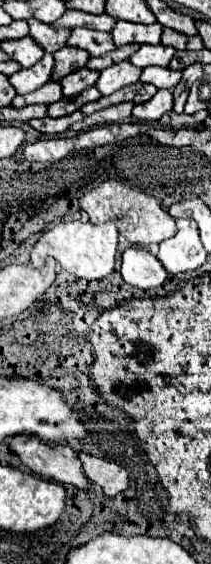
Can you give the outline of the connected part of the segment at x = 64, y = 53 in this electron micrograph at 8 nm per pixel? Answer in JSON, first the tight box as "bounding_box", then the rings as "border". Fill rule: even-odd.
{"bounding_box":[53,46,89,80],"border":[[[63,46],[53,56],[55,56],[53,80],[61,80],[69,72],[73,72],[73,68],[71,68],[73,62],[77,62],[77,68],[83,68],[87,64],[87,60],[89,60],[89,52],[79,50],[79,48],[69,48],[69,46]]]}

